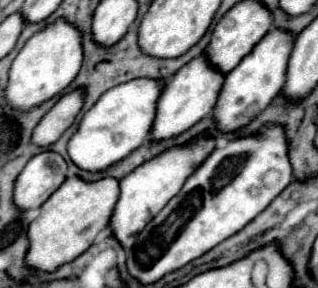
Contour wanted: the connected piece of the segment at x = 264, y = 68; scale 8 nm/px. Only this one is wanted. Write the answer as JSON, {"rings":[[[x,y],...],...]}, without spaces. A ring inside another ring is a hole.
{"rings":[[[273,29],[257,43],[257,47],[253,47],[249,55],[245,55],[245,59],[241,59],[241,63],[229,75],[225,75],[223,87],[217,95],[217,103],[211,111],[211,119],[215,121],[219,131],[233,133],[245,127],[279,95],[285,83],[287,61],[289,61],[291,49],[293,49],[291,33]]]}

